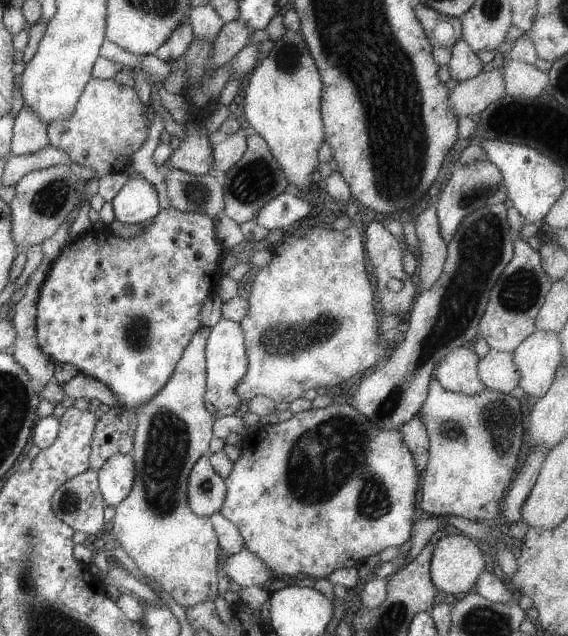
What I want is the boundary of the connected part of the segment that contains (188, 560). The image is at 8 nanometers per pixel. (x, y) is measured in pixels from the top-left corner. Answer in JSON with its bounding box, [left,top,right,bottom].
[111,325,219,608]

